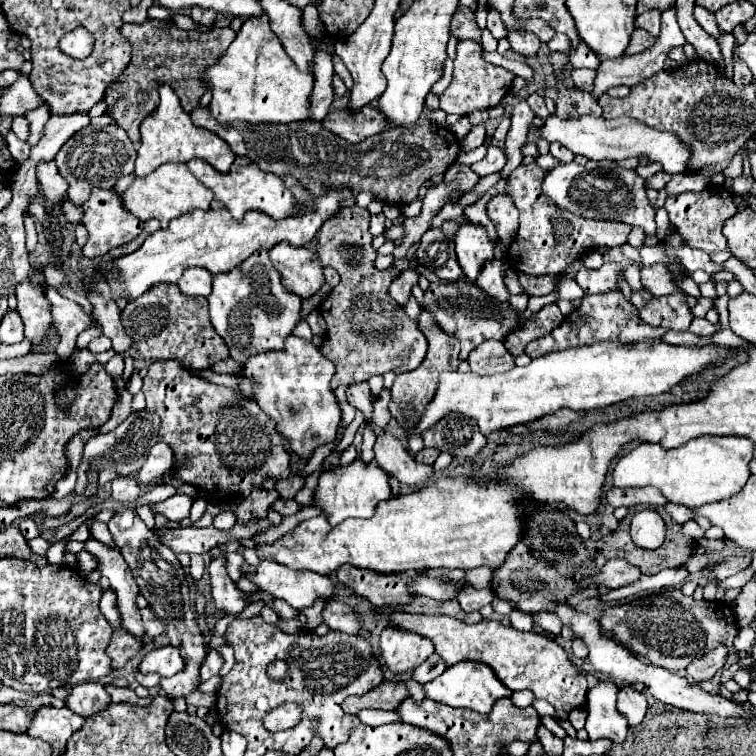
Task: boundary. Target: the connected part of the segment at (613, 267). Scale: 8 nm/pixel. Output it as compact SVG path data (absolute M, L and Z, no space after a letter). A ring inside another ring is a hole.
M605 262L599 270L581 268L577 272L577 284L585 290L585 294L605 294L611 290L619 290L619 276L623 276L621 264Z

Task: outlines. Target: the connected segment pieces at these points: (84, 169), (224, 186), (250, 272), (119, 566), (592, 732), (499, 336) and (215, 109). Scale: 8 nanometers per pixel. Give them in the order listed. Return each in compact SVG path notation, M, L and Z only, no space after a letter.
M85 126L77 134L73 134L57 152L57 168L63 174L63 178L69 182L69 202L75 206L81 206L93 188L113 188L115 182L127 174L133 172L135 168L135 146L127 138L125 130L119 126Z
M193 158L187 162L189 170L193 172L193 176L203 182L213 194L215 200L219 200L231 214L235 220L243 218L247 210L263 210L265 214L269 214L271 218L285 218L291 214L297 214L297 206L293 200L293 194L289 192L289 188L283 184L283 180L271 172L263 172L255 162L251 162L246 166L231 166L231 172L223 174L217 172L213 166L209 166L207 162Z
M257 250L251 258L225 274L215 274L213 292L207 300L211 324L225 340L235 362L245 362L257 352L283 350L283 338L289 336L299 322L301 300L283 286L281 274L265 250Z
M89 538L85 542L85 550L93 554L99 562L99 570L103 576L109 578L111 588L117 594L117 606L123 618L123 628L129 630L129 634L141 638L143 636L143 622L139 618L139 608L135 604L135 598L139 594L139 588L129 572L129 566L121 554L121 548L107 546L95 538Z
M601 680L587 692L587 724L589 738L607 738L611 742L623 742L627 736L627 722L615 708L617 684Z
M449 282L449 284L431 284L425 292L425 308L435 314L435 320L455 336L461 344L459 358L465 360L467 354L477 348L483 340L505 340L505 336L519 328L519 314L509 308L509 302L491 302L487 294L483 294L473 282Z
M267 14L247 18L223 56L205 68L201 82L211 92L209 112L219 124L243 122L293 122L307 120L307 100L313 88L313 74L297 70L279 38L269 28Z

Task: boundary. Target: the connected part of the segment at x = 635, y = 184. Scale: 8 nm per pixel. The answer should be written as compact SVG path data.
M589 160L585 166L579 166L575 162L555 166L547 170L543 178L543 194L549 200L553 200L559 208L569 210L577 216L593 218L593 220L627 222L631 226L643 228L649 238L657 238L655 210L647 200L645 180L639 178L633 170L623 170L613 160L603 160L603 162Z

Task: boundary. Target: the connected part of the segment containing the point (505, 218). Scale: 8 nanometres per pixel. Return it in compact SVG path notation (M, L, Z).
M497 194L487 204L487 214L497 228L499 240L505 244L513 242L519 228L519 210L509 194Z

